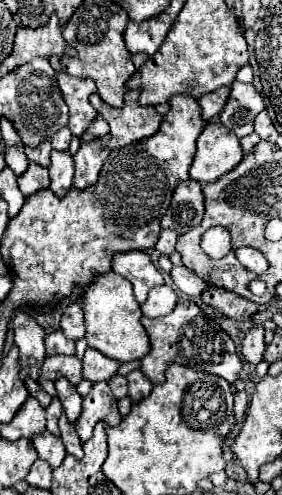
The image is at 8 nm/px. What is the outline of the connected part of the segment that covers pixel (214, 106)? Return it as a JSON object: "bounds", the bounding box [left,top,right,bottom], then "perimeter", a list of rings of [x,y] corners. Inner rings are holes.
{"bounds":[198,87,230,119],"perimeter":[[[222,87],[222,89],[216,89],[216,93],[208,93],[204,97],[198,99],[200,107],[202,107],[202,115],[204,119],[212,119],[214,115],[220,115],[226,101],[228,101],[228,93],[230,93],[230,87]]]}

